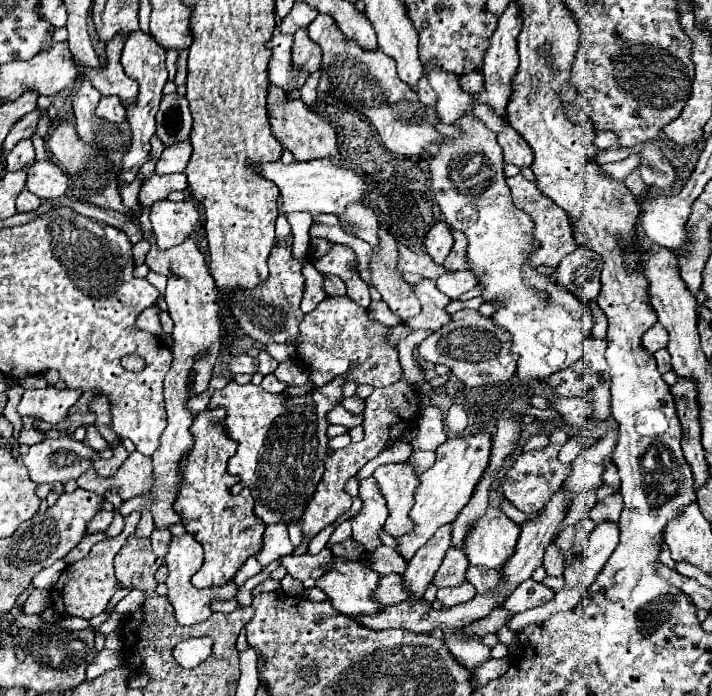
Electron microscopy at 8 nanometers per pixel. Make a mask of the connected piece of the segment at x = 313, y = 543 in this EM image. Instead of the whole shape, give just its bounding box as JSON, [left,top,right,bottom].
[308,525,335,554]

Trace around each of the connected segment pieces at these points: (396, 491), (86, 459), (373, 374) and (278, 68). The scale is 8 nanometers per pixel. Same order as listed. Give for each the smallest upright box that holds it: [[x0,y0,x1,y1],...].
[[373,463,417,537],[19,435,95,483],[293,297,401,387],[267,31,309,91]]

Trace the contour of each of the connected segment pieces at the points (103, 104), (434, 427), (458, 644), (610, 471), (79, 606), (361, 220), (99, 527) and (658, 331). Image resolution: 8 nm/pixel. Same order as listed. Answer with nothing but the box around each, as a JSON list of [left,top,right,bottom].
[[97,97,125,123],[413,405,447,451],[445,635,489,671],[603,461,621,487],[51,511,141,619],[339,203,379,247],[87,509,113,535],[643,323,667,353]]

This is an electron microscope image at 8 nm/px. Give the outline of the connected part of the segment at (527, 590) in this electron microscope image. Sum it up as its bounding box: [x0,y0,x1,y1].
[503,579,553,613]

